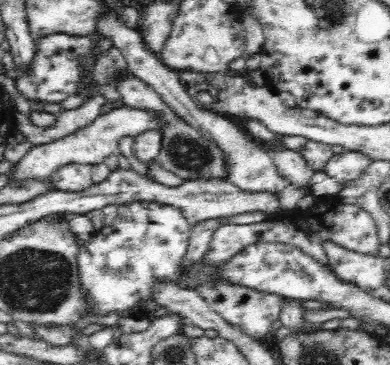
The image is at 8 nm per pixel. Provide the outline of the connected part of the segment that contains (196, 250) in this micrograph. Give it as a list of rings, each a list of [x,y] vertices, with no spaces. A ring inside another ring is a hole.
[[[220,217],[209,218],[191,226],[190,238],[188,238],[188,250],[184,254],[182,262],[182,273],[185,273],[191,266],[202,260],[208,250],[212,236],[220,226],[226,225]]]

